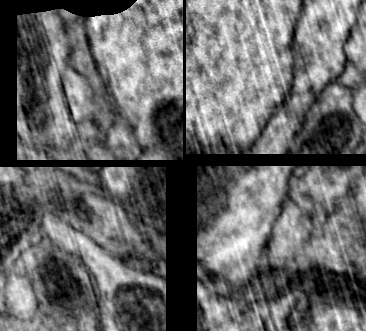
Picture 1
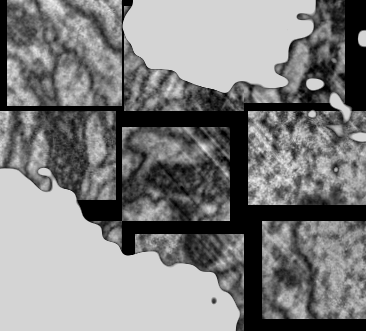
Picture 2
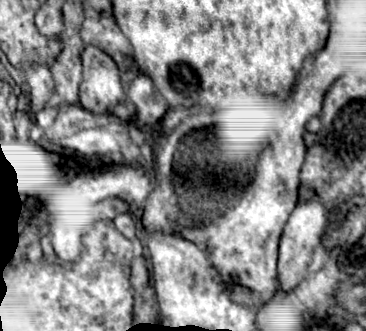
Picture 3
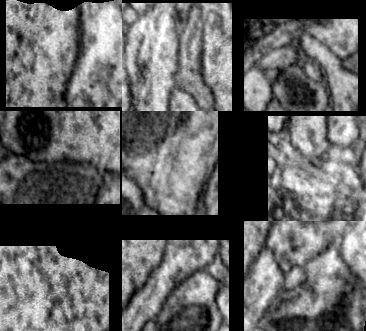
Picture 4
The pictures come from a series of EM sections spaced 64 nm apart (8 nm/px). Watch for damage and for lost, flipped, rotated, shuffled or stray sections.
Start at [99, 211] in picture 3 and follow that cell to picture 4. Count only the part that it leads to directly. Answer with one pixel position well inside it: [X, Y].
[279, 59]

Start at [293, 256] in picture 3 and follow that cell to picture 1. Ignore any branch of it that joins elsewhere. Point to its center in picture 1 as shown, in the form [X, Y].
[292, 227]

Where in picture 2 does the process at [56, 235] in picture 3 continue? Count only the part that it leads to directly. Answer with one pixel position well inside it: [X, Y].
[301, 61]

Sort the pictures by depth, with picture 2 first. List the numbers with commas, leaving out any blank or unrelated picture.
2, 1, 4, 3

